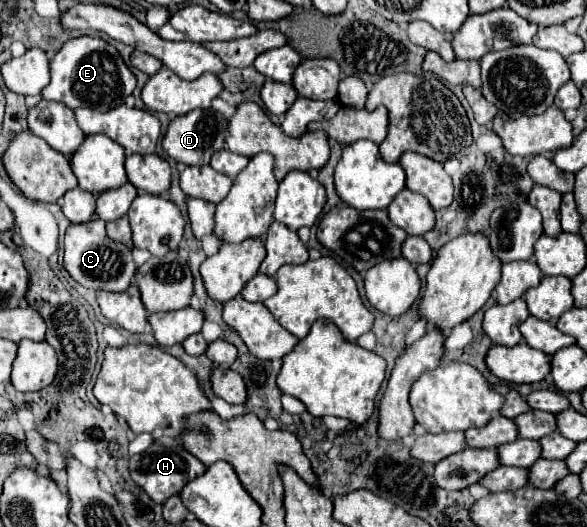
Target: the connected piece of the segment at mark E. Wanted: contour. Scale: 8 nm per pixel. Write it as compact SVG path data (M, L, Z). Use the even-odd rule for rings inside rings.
M90 35L68 39L60 47L60 51L50 59L50 77L50 83L42 91L42 99L62 101L68 109L90 107L102 113L122 105L136 87L136 77L122 61L120 53L110 43Z

